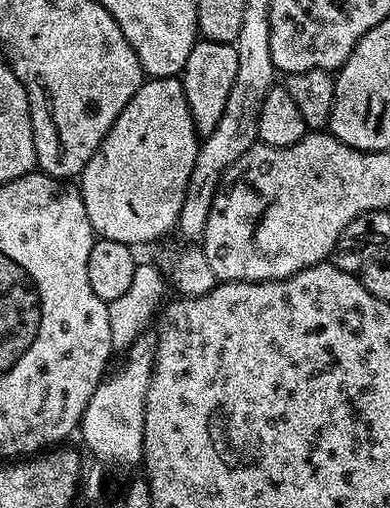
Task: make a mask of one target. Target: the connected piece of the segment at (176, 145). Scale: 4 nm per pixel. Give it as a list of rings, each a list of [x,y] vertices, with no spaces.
[[[175,76],[149,78],[123,106],[123,114],[115,118],[111,130],[103,138],[99,150],[87,162],[79,177],[83,206],[87,206],[87,218],[94,233],[102,240],[114,240],[130,246],[149,244],[177,226],[179,210],[183,210],[183,198],[187,194],[187,182],[195,166],[199,137],[197,127],[187,106],[185,91]]]

